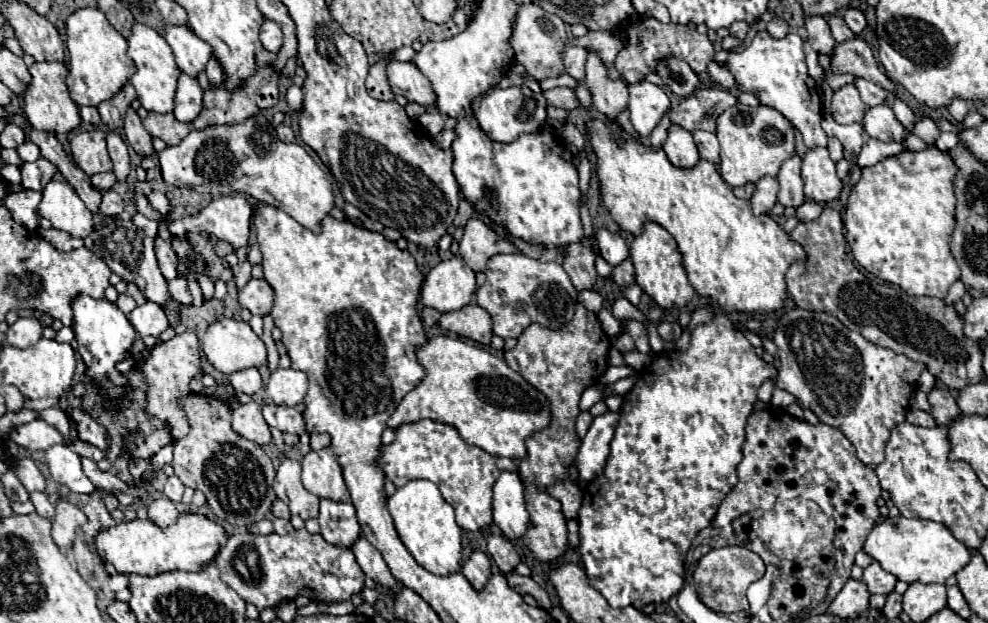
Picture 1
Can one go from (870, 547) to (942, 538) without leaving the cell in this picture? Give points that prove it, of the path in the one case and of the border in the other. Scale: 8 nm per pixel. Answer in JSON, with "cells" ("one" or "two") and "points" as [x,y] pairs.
{"cells":"one","points":[[892,546]]}

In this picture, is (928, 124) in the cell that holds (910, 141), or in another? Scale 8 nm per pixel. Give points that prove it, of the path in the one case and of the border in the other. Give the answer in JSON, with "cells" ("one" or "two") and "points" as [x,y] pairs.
{"cells":"two","points":[[911,133],[916,134],[918,138],[921,138],[924,142],[927,142],[927,144],[935,144]]}

